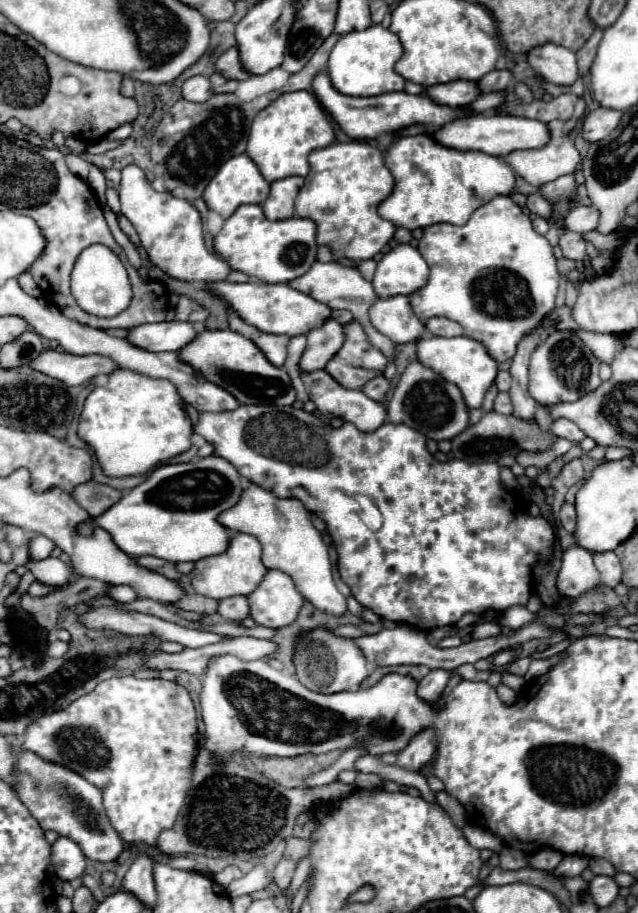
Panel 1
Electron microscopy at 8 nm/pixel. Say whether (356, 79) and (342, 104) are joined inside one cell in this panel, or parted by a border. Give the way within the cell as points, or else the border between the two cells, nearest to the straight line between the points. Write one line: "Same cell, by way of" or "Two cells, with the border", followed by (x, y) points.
Two cells, with the border (325, 69), (328, 71), (333, 87), (343, 95), (353, 97), (377, 96), (390, 92), (404, 91)

